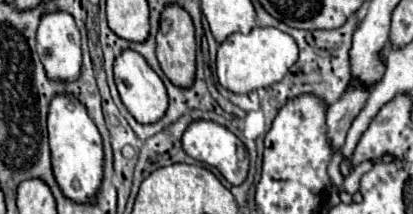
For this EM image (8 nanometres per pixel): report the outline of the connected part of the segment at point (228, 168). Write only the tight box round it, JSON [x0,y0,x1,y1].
[182,120,248,186]

